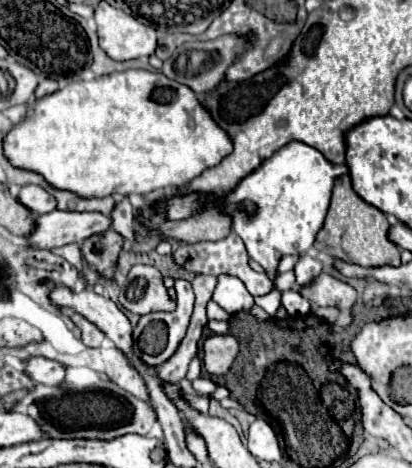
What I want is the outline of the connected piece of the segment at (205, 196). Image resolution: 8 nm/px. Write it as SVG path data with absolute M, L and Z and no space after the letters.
M291 141L275 151L273 157L265 159L253 173L243 177L237 187L227 191L223 197L197 191L179 193L183 187L165 187L161 193L165 199L153 203L153 213L159 221L185 221L199 215L207 203L215 203L221 213L231 217L231 229L243 239L249 257L255 259L271 279L275 279L279 259L285 253L303 255L313 245L317 231L323 227L335 179L347 171L347 165L331 163L315 147Z

